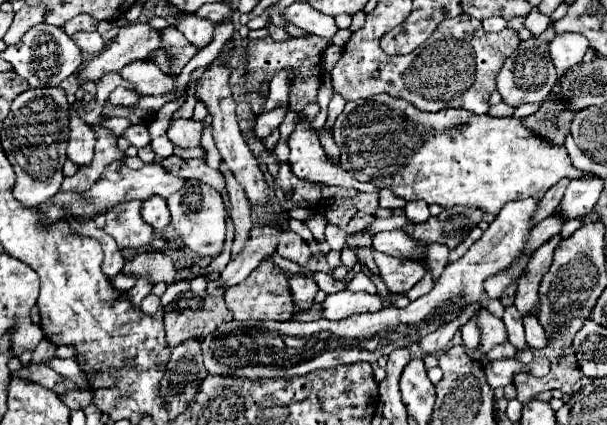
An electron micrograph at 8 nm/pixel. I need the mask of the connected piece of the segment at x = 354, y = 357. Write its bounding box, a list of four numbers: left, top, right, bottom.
[202,199,540,379]

